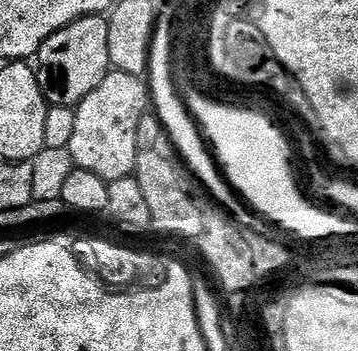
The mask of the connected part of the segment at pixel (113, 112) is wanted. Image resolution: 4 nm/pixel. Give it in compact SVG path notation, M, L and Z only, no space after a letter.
M118 71L107 73L101 84L94 91L89 91L83 102L74 108L77 123L67 150L75 160L75 168L93 171L93 175L108 183L132 176L135 160L141 152L137 143L137 127L147 108L149 85L143 77Z

